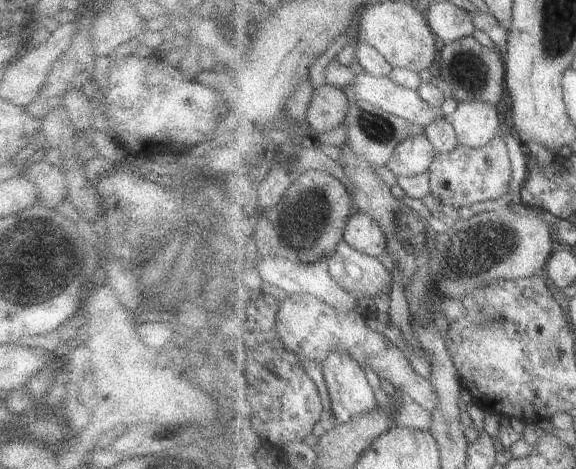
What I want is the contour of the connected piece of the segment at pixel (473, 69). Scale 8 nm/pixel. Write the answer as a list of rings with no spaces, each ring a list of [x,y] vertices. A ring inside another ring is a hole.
[[[474,36],[446,43],[441,61],[442,78],[452,86],[454,98],[460,102],[472,100],[498,103],[504,97],[507,83],[507,62],[500,51],[482,45]]]

